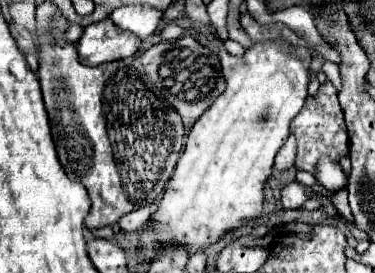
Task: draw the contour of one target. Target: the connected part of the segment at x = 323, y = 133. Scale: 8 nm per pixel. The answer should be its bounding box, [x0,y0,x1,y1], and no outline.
[290,81,350,177]

